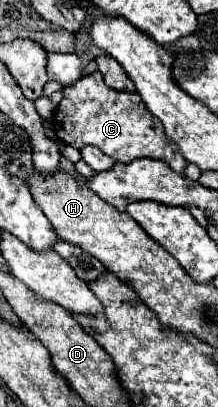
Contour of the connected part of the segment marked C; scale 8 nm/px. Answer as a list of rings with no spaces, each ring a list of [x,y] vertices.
[[[99,72],[85,76],[79,80],[79,84],[63,88],[63,100],[57,106],[53,130],[63,144],[69,144],[77,150],[83,146],[97,146],[117,162],[157,158],[167,162],[175,172],[183,172],[187,166],[187,160],[181,156],[179,148],[175,148],[175,144],[163,136],[159,120],[155,120],[155,116],[143,108],[141,96],[137,92],[117,92],[107,88]]]

